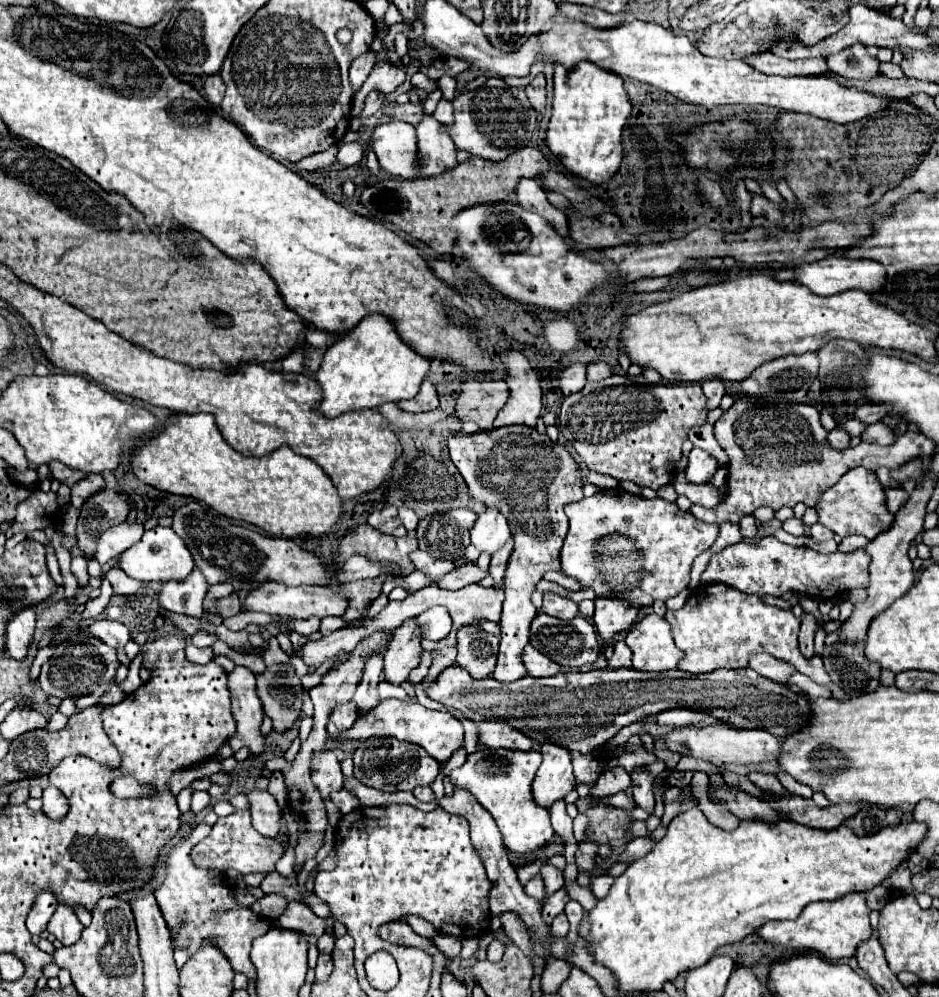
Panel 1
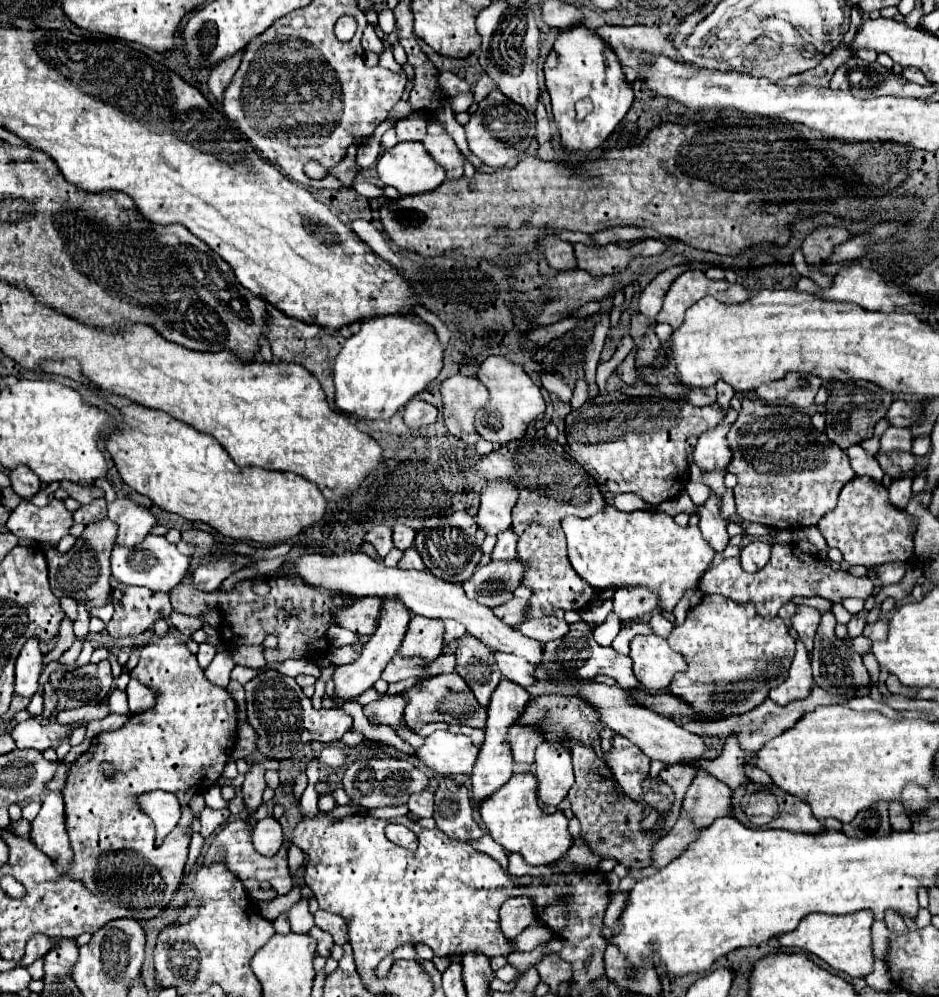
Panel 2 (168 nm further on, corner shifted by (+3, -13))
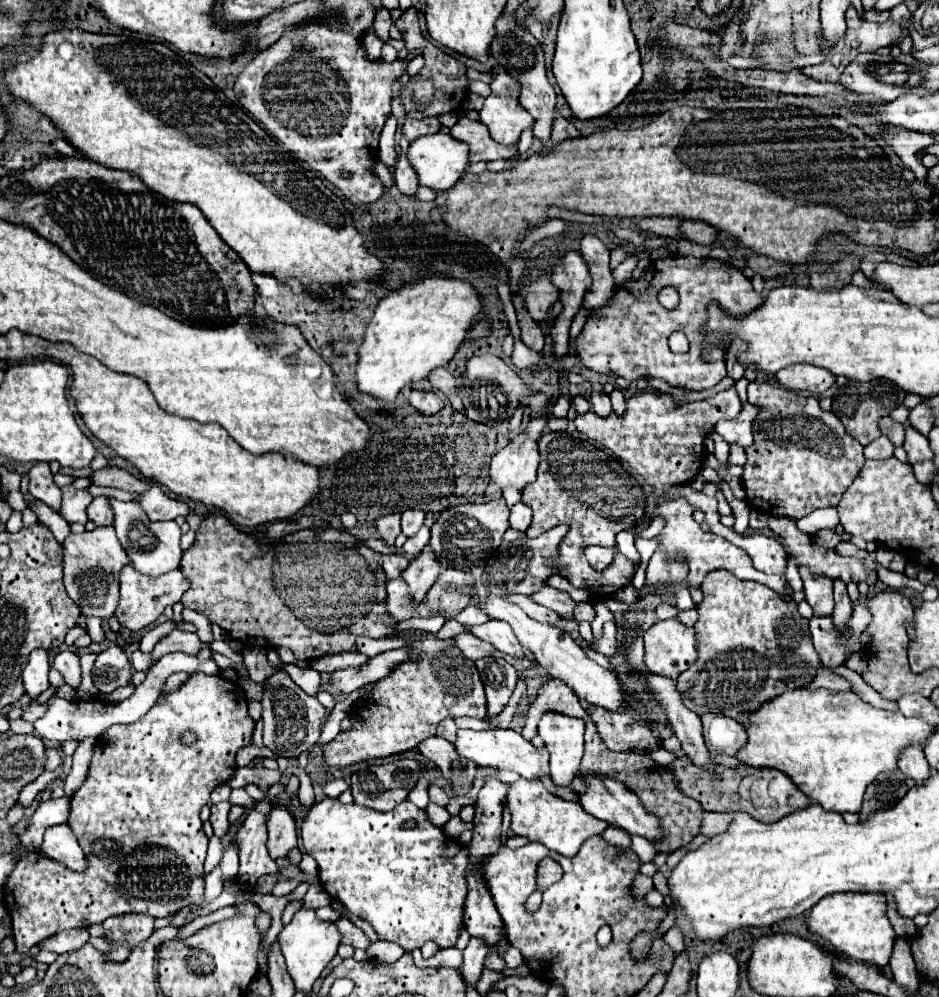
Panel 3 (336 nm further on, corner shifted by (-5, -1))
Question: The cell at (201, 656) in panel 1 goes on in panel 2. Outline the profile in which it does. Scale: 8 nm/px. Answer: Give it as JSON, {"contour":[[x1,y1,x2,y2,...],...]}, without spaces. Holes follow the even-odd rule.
{"contour":[[226,650,226,652,218,652,216,656,214,656,214,660,210,662,210,666,204,670,204,676,212,682,212,684,216,684,216,686,228,686,228,682,230,682,230,670,234,668,234,662,232,662,232,658,230,658,230,652]]}

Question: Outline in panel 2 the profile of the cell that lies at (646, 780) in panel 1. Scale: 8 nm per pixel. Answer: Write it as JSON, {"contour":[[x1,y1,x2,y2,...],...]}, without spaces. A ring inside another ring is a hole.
{"contour":[[614,736,612,746,614,748,606,754,606,760,614,772,616,782,622,786,628,798,632,798,634,802,642,802,642,782,648,776,650,758,646,758,628,738,622,736]]}

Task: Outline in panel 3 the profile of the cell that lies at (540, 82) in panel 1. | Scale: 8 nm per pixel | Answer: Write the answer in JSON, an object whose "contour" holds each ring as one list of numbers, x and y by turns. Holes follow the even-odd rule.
{"contour":[[564,118,554,120,554,128,552,128,552,142,554,144,558,144,558,142,562,142,566,138,576,138,576,136,580,136,580,132,574,128,574,124,570,124]]}

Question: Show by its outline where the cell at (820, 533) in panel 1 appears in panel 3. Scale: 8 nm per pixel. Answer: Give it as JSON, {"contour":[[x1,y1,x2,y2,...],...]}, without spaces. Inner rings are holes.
{"contour":[[836,508,816,510,816,512,808,514,806,518,798,520,796,524,806,534,814,534,814,532,824,530,824,528,836,528,838,526,838,512,836,512]]}

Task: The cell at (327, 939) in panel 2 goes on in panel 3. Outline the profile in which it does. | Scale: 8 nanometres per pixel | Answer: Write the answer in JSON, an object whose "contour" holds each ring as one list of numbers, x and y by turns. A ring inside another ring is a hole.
{"contour":[[340,918,336,922,336,926,342,934,342,944,348,944,348,946,360,948,360,950,366,950,370,946,370,940,366,938,366,934,360,928,356,928,348,918]]}

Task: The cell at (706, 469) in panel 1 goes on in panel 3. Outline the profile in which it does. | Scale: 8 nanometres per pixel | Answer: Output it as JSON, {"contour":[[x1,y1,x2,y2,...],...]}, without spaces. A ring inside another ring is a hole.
{"contour":[[742,406,742,412,734,420,724,420,716,424,716,432,728,442,728,444,740,444,740,446,750,446,754,442,752,436,752,422,758,414,758,406]]}

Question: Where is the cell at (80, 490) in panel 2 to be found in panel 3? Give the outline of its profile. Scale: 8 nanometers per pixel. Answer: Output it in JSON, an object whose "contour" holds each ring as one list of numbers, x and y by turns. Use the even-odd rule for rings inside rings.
{"contour":[[106,466,102,470,96,470,92,474,92,480,96,486,110,486,110,488,120,488,128,492,146,492,150,484,146,480,138,480,130,472,118,468,118,466]]}

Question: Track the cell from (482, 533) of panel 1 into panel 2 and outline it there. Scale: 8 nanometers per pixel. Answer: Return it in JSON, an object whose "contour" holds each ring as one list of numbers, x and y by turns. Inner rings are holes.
{"contour":[[488,482,480,496,478,526,486,536,498,536,512,528,510,510,516,504,518,488,514,482]]}

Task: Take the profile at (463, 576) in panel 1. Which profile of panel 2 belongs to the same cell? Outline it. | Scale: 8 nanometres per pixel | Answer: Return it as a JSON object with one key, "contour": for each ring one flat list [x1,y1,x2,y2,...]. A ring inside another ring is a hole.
{"contour":[[520,560,512,562,490,562,478,566,470,580,462,584,468,598,482,602,484,606,498,606,512,598,524,574,524,564]]}

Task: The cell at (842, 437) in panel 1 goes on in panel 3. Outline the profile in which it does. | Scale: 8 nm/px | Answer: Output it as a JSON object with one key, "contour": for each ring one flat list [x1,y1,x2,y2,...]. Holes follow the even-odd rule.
{"contour":[[880,436,878,440,874,440,872,444,868,444,864,448,864,456,866,458,892,458,894,456,894,444,886,438,886,436]]}

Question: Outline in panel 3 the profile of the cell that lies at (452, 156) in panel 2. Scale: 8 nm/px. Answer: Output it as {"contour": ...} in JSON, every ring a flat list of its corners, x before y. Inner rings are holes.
{"contour":[[460,118,456,126,450,130,450,134,470,146,470,162,490,162,490,160,512,160,518,156,518,146,502,146,494,142,482,126,480,120]]}

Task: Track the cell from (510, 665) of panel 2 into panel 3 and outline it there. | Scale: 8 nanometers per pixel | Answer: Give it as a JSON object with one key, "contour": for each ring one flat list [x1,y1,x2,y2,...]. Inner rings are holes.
{"contour":[[488,620,486,624,480,624,480,626,468,626,466,632,474,634,480,640,486,640,486,642,494,644,500,652,504,652,508,656,516,656,516,658,524,656,522,648,520,648,520,642,516,640,514,632,510,630,510,626,506,622]]}

